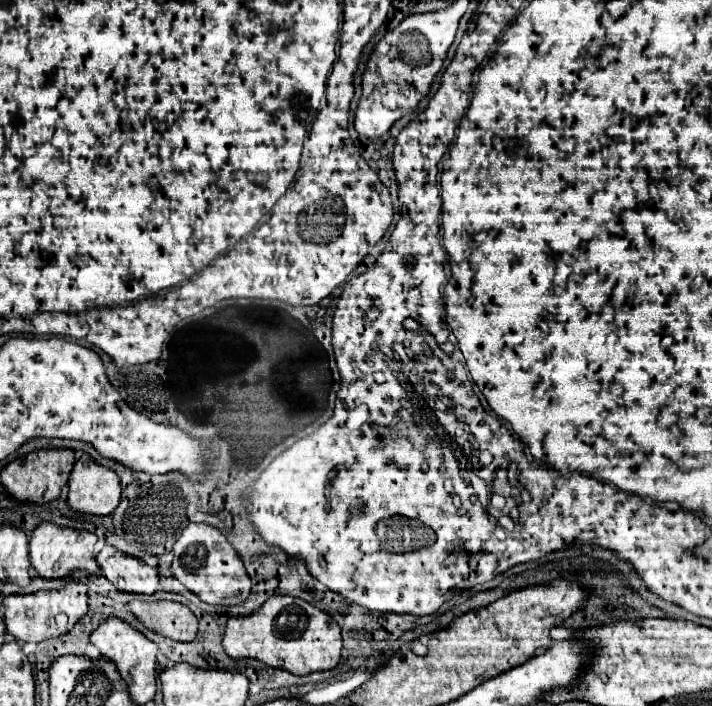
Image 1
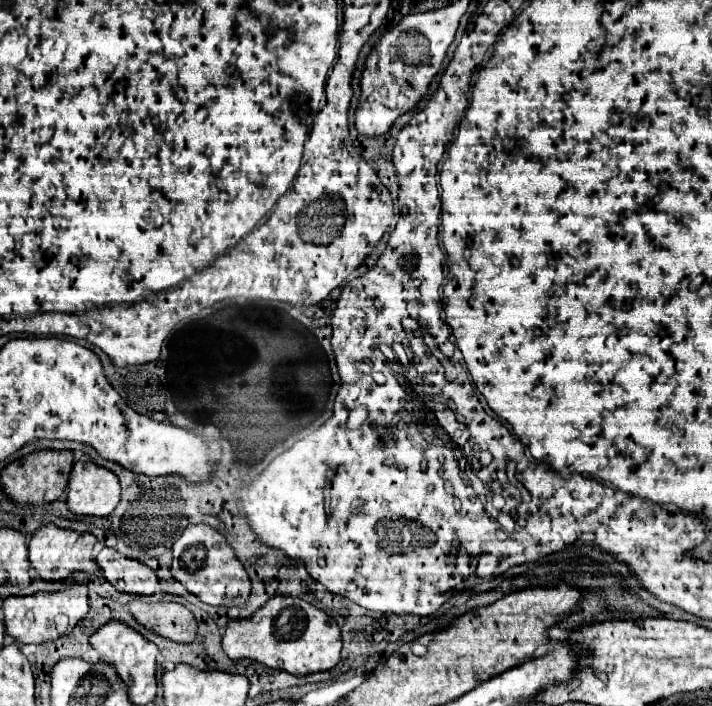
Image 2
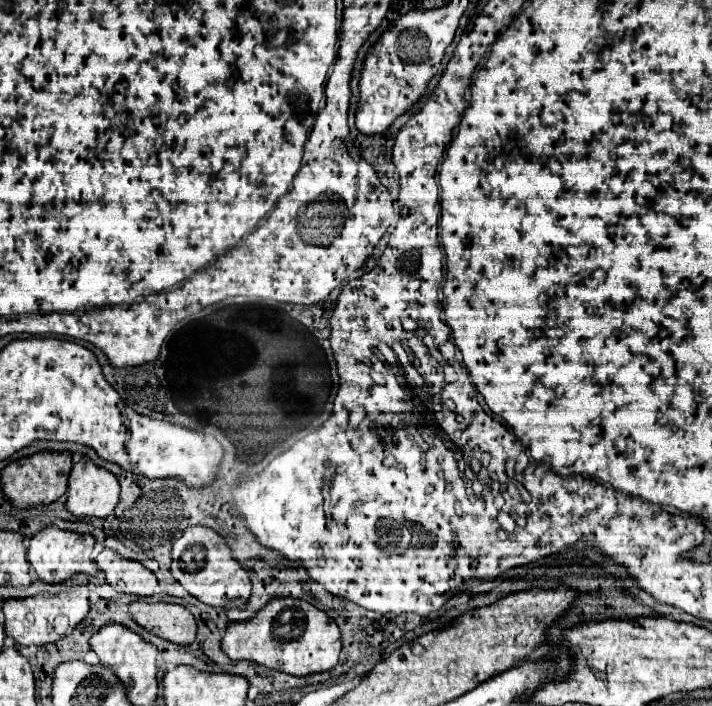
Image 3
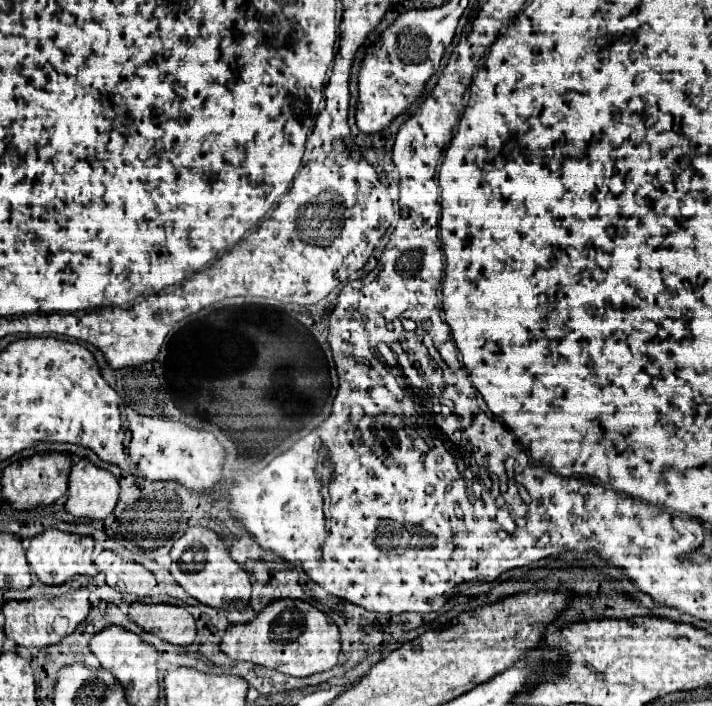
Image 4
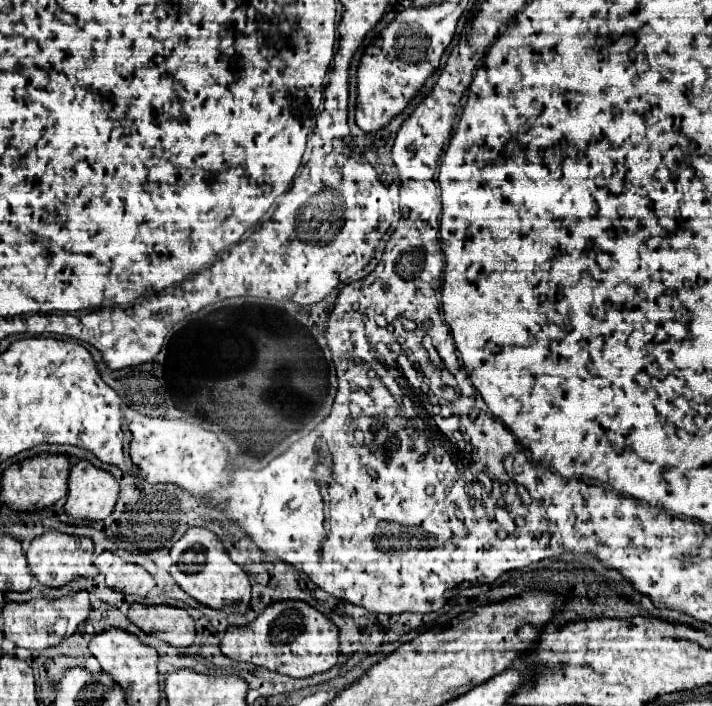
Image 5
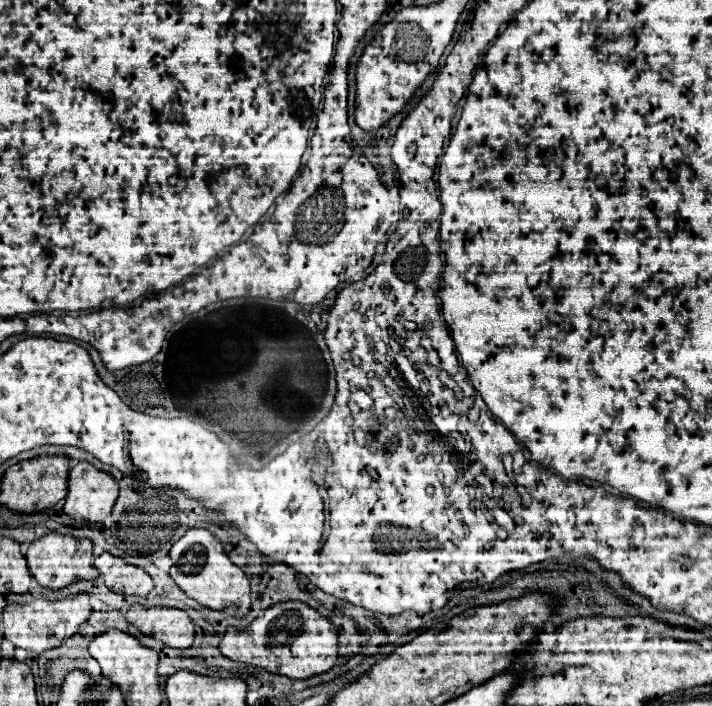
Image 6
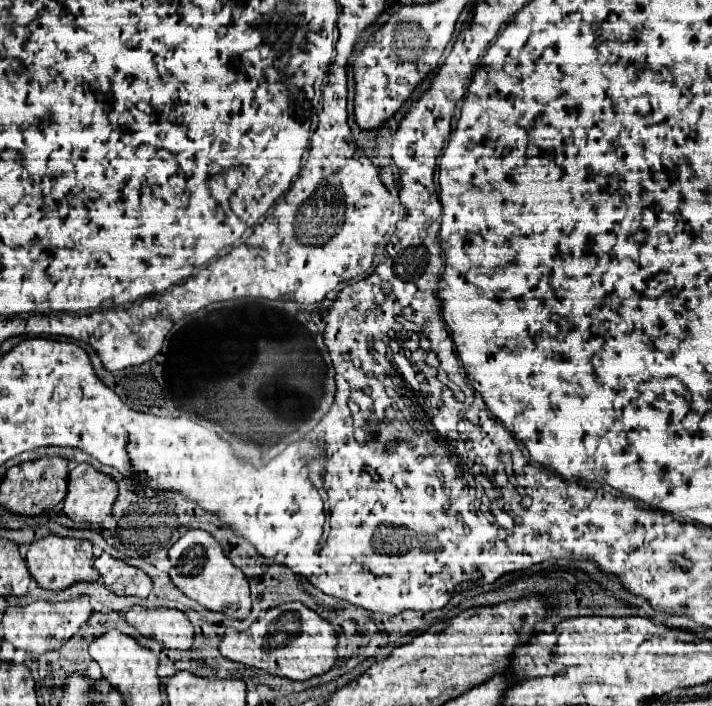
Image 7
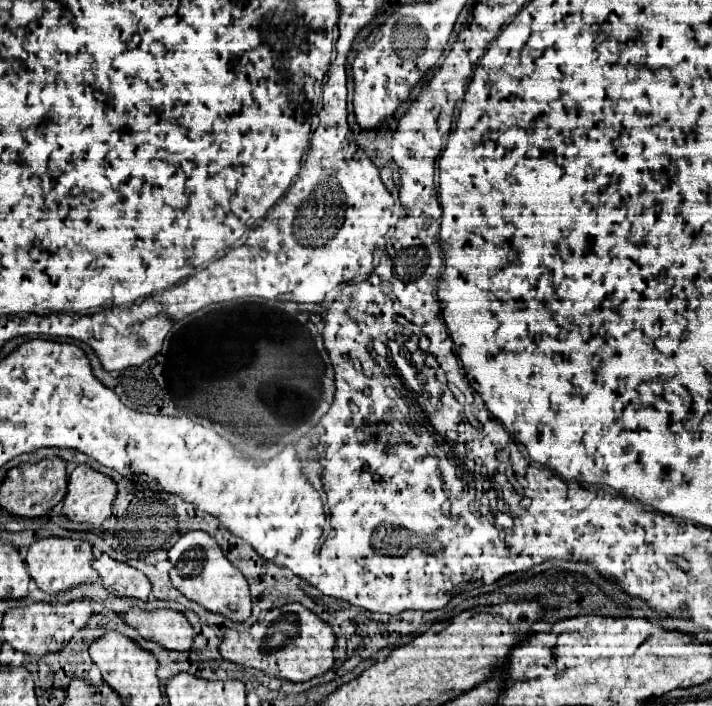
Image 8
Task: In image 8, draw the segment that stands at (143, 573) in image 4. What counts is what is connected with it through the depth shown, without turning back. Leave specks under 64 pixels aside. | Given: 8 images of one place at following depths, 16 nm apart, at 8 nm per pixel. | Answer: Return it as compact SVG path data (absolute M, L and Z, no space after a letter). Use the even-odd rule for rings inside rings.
M105 553L93 562L93 568L98 570L102 586L114 596L148 600L152 586L140 570L113 560Z

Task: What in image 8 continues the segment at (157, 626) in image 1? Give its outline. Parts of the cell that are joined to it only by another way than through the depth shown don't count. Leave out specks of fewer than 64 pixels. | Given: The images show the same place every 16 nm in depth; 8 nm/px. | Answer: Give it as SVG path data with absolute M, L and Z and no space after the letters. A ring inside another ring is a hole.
M132 608L124 614L124 622L136 628L142 638L152 640L166 650L186 652L192 648L194 630L186 616L176 610L144 612L140 608Z

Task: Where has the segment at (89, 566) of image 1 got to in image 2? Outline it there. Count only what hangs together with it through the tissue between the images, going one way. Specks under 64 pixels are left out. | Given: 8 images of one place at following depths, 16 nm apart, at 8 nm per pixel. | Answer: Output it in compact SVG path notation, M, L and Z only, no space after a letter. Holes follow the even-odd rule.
M46 524L30 536L30 540L28 540L28 560L30 560L32 568L38 572L38 576L46 582L68 580L68 578L72 578L74 572L96 574L98 566L92 560L94 544L96 544L96 538L92 534L78 534L74 530L62 530L54 524Z

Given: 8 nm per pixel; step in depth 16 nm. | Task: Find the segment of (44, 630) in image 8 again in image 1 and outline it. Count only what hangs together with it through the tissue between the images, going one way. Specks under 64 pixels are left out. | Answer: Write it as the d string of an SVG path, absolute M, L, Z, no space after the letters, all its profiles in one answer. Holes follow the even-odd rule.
M68 582L66 588L54 592L36 592L30 596L6 596L4 598L4 622L6 632L18 642L42 642L68 634L74 624L88 612L88 588L84 582Z

